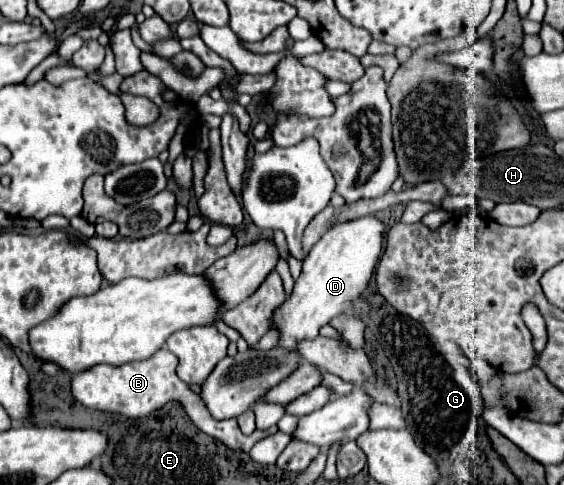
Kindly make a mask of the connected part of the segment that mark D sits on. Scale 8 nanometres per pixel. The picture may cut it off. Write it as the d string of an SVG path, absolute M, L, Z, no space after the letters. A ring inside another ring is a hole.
M374 215L338 223L322 235L322 239L310 249L292 295L274 313L274 327L282 333L280 347L296 349L298 339L312 339L332 317L350 311L354 299L368 289L370 277L382 257L384 237L386 227Z

